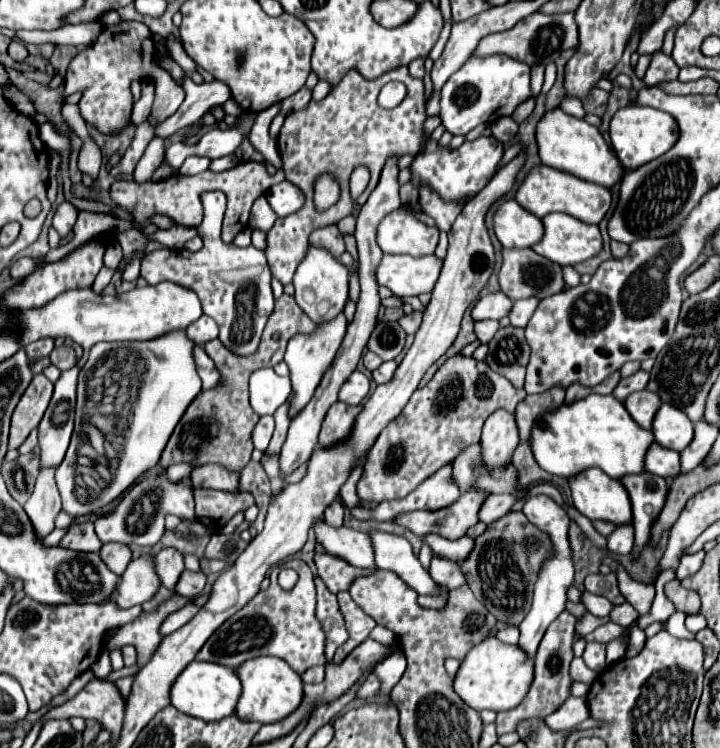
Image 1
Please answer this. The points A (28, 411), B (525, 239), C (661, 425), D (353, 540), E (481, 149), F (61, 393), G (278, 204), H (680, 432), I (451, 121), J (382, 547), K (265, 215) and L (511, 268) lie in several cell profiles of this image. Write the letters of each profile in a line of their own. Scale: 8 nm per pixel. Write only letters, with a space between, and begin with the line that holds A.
A
B
C H
D
E
F
G
I
J
K
L

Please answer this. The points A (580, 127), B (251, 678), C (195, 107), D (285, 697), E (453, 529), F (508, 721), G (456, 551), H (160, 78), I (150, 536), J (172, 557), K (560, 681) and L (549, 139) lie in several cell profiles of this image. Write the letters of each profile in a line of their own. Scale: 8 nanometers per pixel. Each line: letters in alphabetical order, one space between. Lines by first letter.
A L
B D
C
E
F K
G
H
I
J

